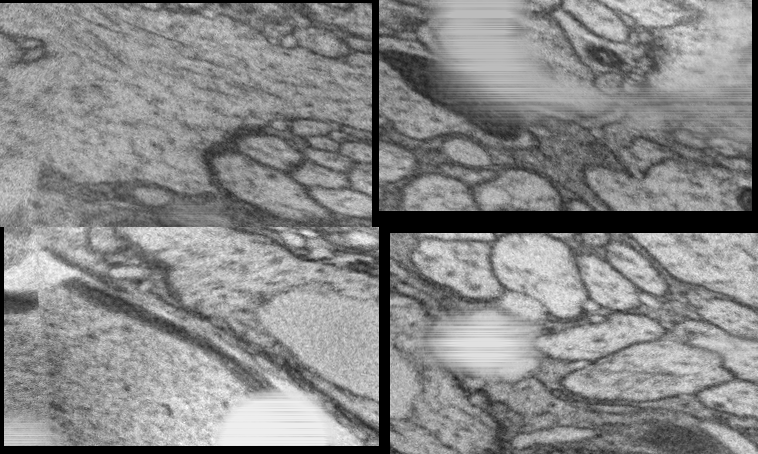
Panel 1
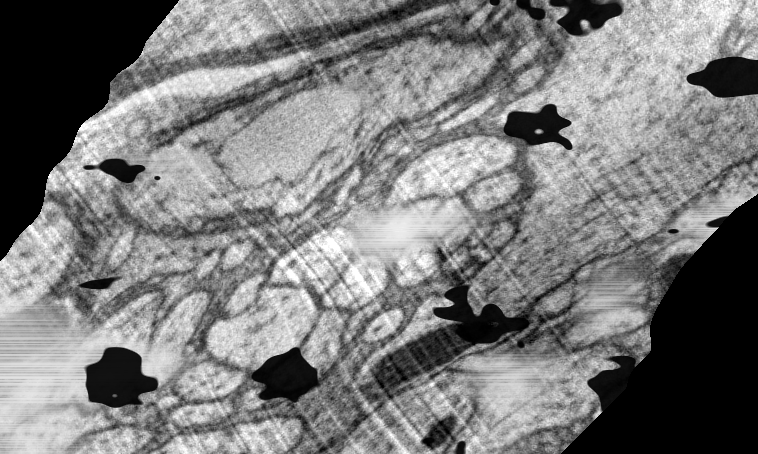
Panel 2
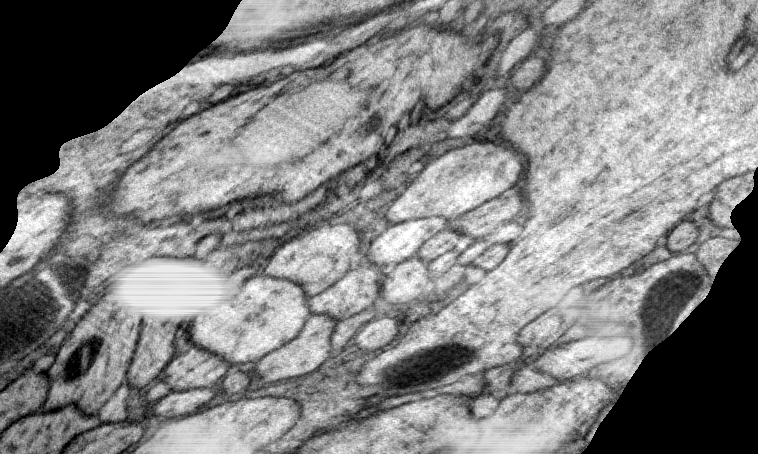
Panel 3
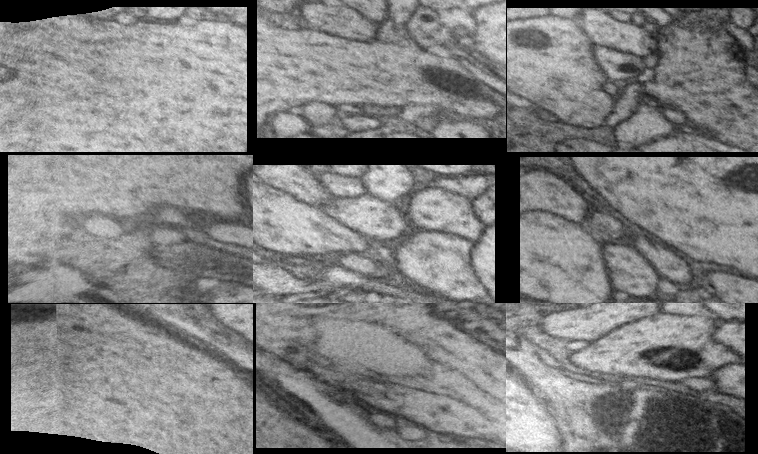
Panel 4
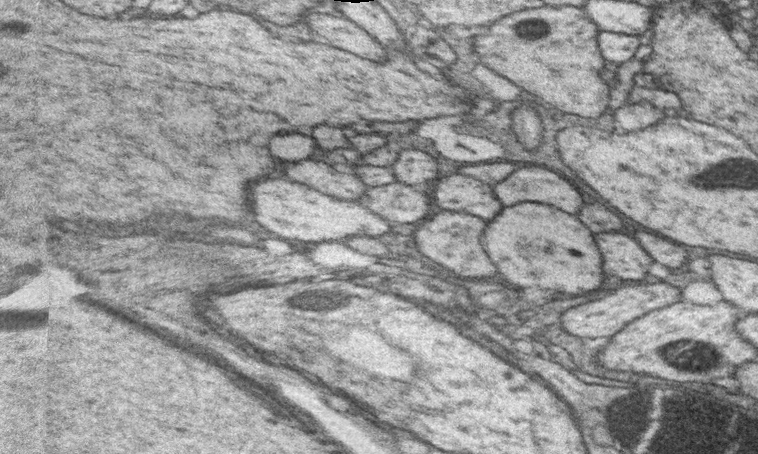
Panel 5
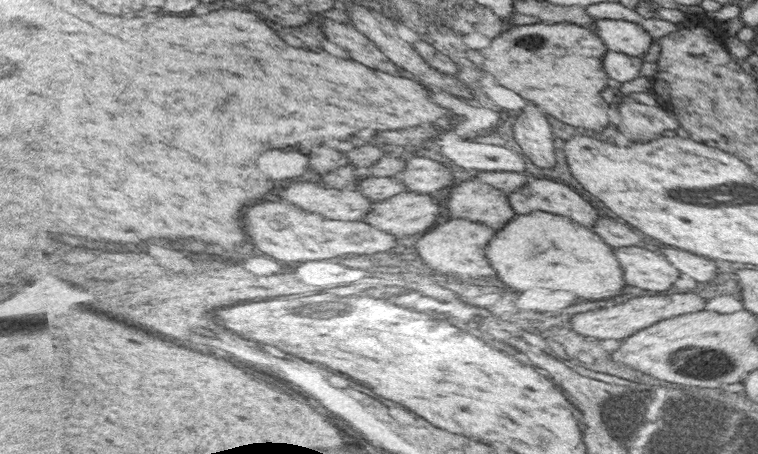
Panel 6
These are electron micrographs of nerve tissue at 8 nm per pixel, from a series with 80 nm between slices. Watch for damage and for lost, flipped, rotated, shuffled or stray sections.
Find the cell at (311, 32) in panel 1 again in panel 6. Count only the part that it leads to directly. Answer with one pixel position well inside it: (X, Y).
(349, 38)

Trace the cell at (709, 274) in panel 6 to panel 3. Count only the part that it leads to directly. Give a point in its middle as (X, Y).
(172, 405)

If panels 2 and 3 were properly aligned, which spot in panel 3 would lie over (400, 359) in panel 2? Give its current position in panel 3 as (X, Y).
(395, 369)

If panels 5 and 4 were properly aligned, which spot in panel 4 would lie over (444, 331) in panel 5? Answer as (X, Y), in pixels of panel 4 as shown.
(444, 325)

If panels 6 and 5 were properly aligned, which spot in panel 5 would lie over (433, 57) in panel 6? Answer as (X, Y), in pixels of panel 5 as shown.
(438, 48)

